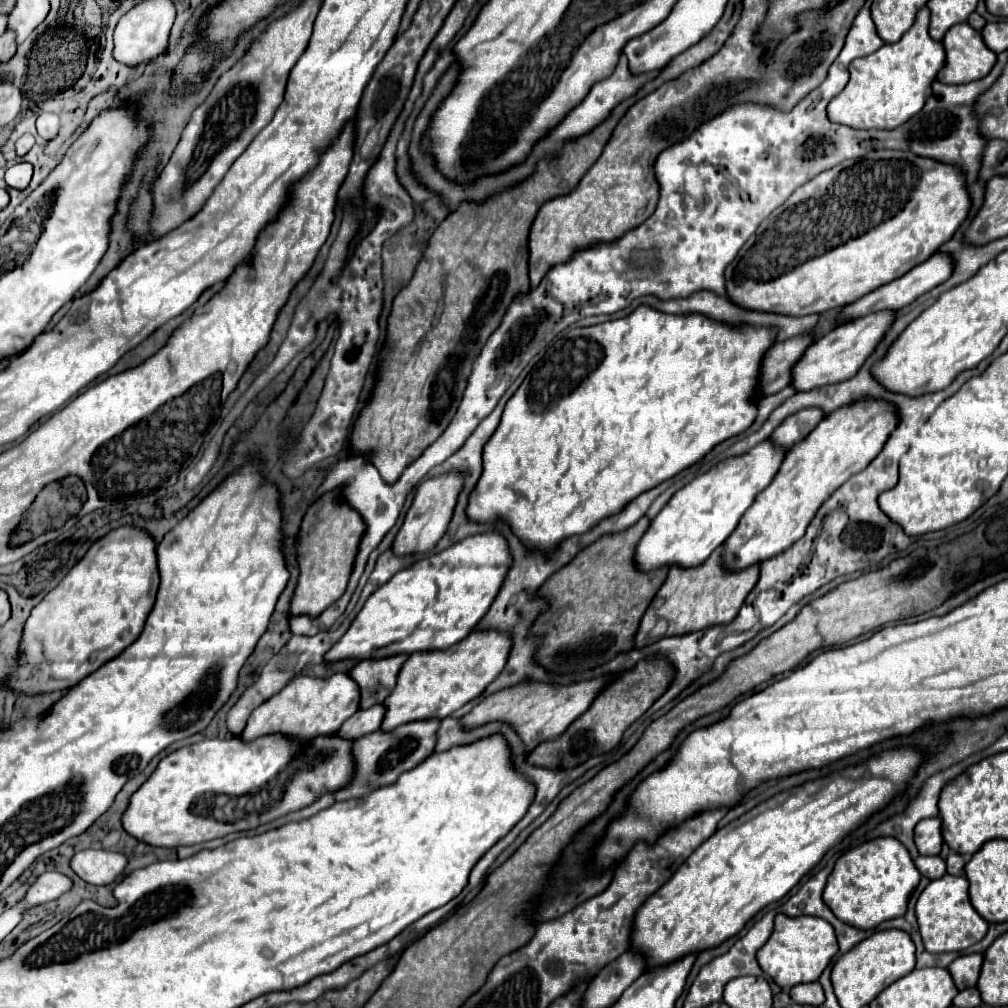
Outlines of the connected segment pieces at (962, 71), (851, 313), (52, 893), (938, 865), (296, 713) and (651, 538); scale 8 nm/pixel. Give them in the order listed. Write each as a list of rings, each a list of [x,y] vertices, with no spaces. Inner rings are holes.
[[[958,24],[942,40],[946,64],[938,74],[940,82],[966,84],[984,78],[996,64],[996,54],[984,44],[984,38],[970,24]]]
[[[936,252],[932,258],[928,258],[926,262],[918,264],[916,268],[912,268],[910,272],[906,272],[902,278],[896,278],[896,280],[892,280],[892,282],[888,282],[888,284],[876,288],[874,292],[866,294],[862,300],[858,300],[858,302],[846,306],[846,308],[844,308],[844,316],[852,320],[852,318],[856,318],[856,316],[864,316],[864,314],[876,312],[876,310],[880,310],[880,308],[900,310],[900,308],[912,304],[918,296],[922,296],[922,294],[930,292],[932,288],[936,288],[938,284],[946,282],[946,280],[952,276],[954,266],[956,266],[956,264],[954,264],[954,258],[952,258],[948,252]]]
[[[44,872],[30,886],[30,890],[26,894],[26,900],[24,900],[24,908],[56,900],[56,898],[60,898],[62,894],[66,894],[70,890],[72,890],[72,880],[68,876],[64,876],[60,872]]]
[[[918,856],[916,868],[920,870],[922,876],[926,876],[930,880],[942,878],[946,874],[946,862],[940,856]]]
[[[336,672],[330,678],[296,676],[270,700],[262,702],[250,716],[242,740],[254,740],[270,732],[282,732],[294,738],[314,738],[318,734],[336,732],[360,708],[360,688],[348,672]]]
[[[770,440],[760,442],[740,456],[732,456],[712,466],[708,472],[696,476],[690,484],[680,488],[662,512],[652,520],[646,536],[642,536],[636,552],[638,568],[644,572],[658,566],[698,566],[702,564],[726,538],[734,532],[738,520],[750,508],[756,494],[762,492],[778,472],[784,450]]]

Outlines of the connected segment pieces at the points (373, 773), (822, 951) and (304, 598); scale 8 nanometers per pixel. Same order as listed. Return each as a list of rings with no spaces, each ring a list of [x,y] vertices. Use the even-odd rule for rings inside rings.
[[[414,720],[408,724],[402,724],[390,732],[376,730],[356,740],[354,744],[354,756],[358,756],[358,776],[350,782],[350,788],[346,792],[334,794],[336,800],[348,800],[370,794],[374,788],[392,784],[394,778],[398,778],[402,772],[414,768],[418,762],[422,762],[430,752],[436,748],[440,720]]]
[[[778,914],[774,920],[774,932],[768,938],[768,944],[758,950],[758,964],[780,988],[792,988],[804,982],[816,982],[824,968],[830,964],[838,952],[836,934],[830,922],[816,916],[796,916]]]
[[[330,492],[330,494],[324,494],[320,500],[316,500],[308,508],[302,520],[302,526],[296,538],[300,576],[290,600],[290,610],[288,610],[290,616],[318,618],[346,590],[346,584],[354,566],[358,542],[364,534],[364,522],[356,510],[336,502],[336,494],[338,492]]]

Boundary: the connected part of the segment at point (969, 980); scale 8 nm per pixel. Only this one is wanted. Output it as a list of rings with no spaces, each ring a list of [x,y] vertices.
[[[966,954],[966,956],[956,958],[948,966],[950,974],[954,976],[954,984],[960,990],[966,990],[970,986],[976,986],[978,976],[980,976],[980,970],[982,970],[982,962],[984,962],[984,956],[982,954]]]

